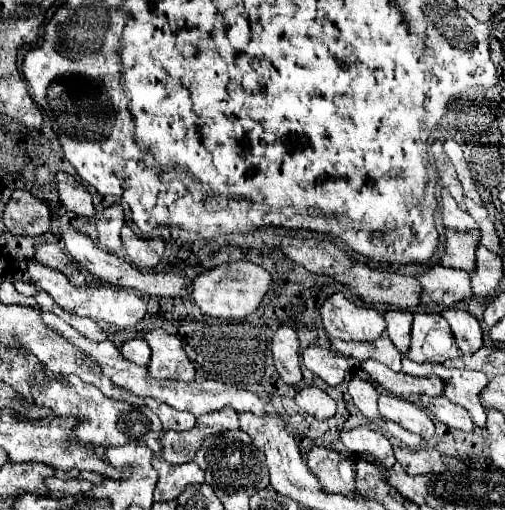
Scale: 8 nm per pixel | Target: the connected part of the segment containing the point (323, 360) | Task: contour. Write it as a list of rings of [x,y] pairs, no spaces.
[[[307,347],[303,351],[303,363],[305,367],[319,375],[327,385],[335,387],[341,385],[345,379],[345,371],[347,371],[347,359],[343,355],[337,355],[331,349],[323,349],[323,347]]]

